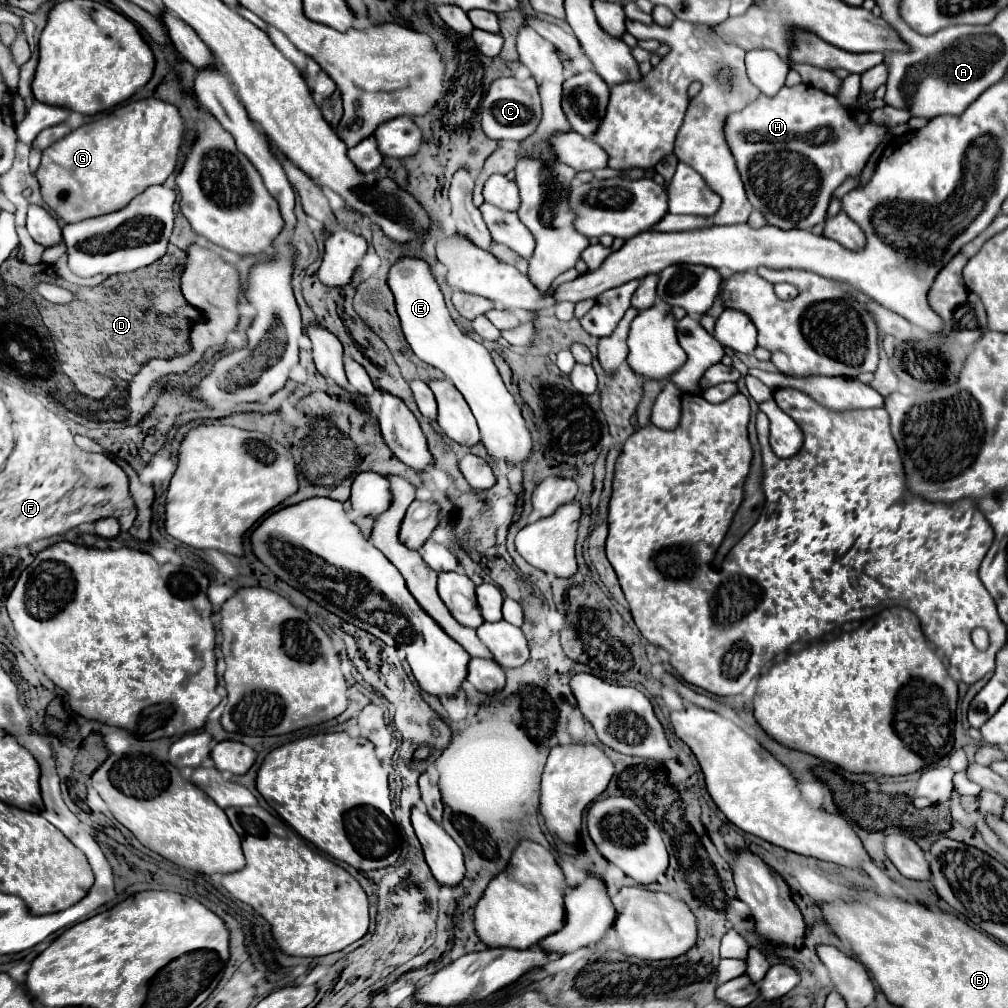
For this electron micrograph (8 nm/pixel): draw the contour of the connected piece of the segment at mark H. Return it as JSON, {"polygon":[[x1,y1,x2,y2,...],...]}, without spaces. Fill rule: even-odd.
{"polygon":[[804,83,782,87,774,97,760,95,754,103,746,105,746,109,730,113,724,123,724,137,734,153,748,201,764,215,766,223,780,229,812,229,826,221,826,209,834,189,848,175,858,175,864,169,884,133,886,127,876,123,858,125,850,111,838,105,836,97]]}

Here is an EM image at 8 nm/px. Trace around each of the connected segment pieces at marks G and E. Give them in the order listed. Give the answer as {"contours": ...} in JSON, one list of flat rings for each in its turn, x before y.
{"contours":[[[142,99,118,105,114,111,90,121,74,131,70,131,62,141,56,141,42,151,42,161,36,171,44,203,64,221,78,223,88,217,98,217,104,213,118,211,128,205,128,201,140,195,144,189,164,183,174,171,178,161,178,147,184,137,184,121,178,109,160,99]],[[418,257,398,259,398,263,394,263,388,271,388,287,396,297,396,313,400,317,402,333,408,345,412,347,414,355,440,369,462,393,478,421,480,437,488,449,488,455,506,463,524,461,532,449,532,439,520,415,520,409,514,397,504,387,490,353,472,337,466,337,452,321,444,303,444,295,436,279,432,277,428,263]]]}

